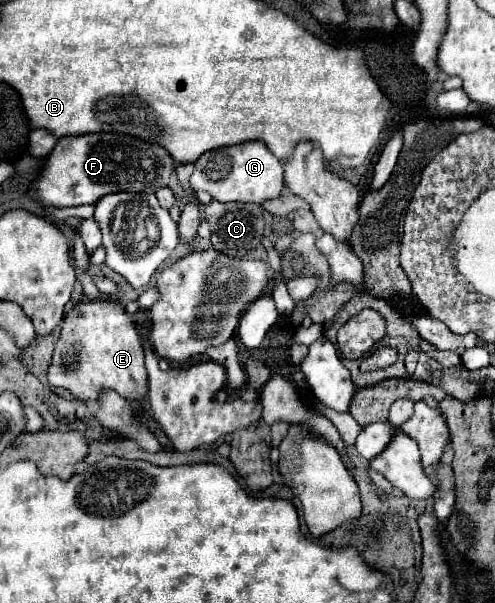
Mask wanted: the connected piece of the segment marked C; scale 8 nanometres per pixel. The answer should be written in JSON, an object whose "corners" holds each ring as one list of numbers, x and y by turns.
{"corners":[[213,200,211,204,205,206,203,218,211,226,211,244,215,250,233,256,233,258,243,258,249,252,253,252,263,238,265,232,265,210,261,204,243,204,243,202,217,202]]}

